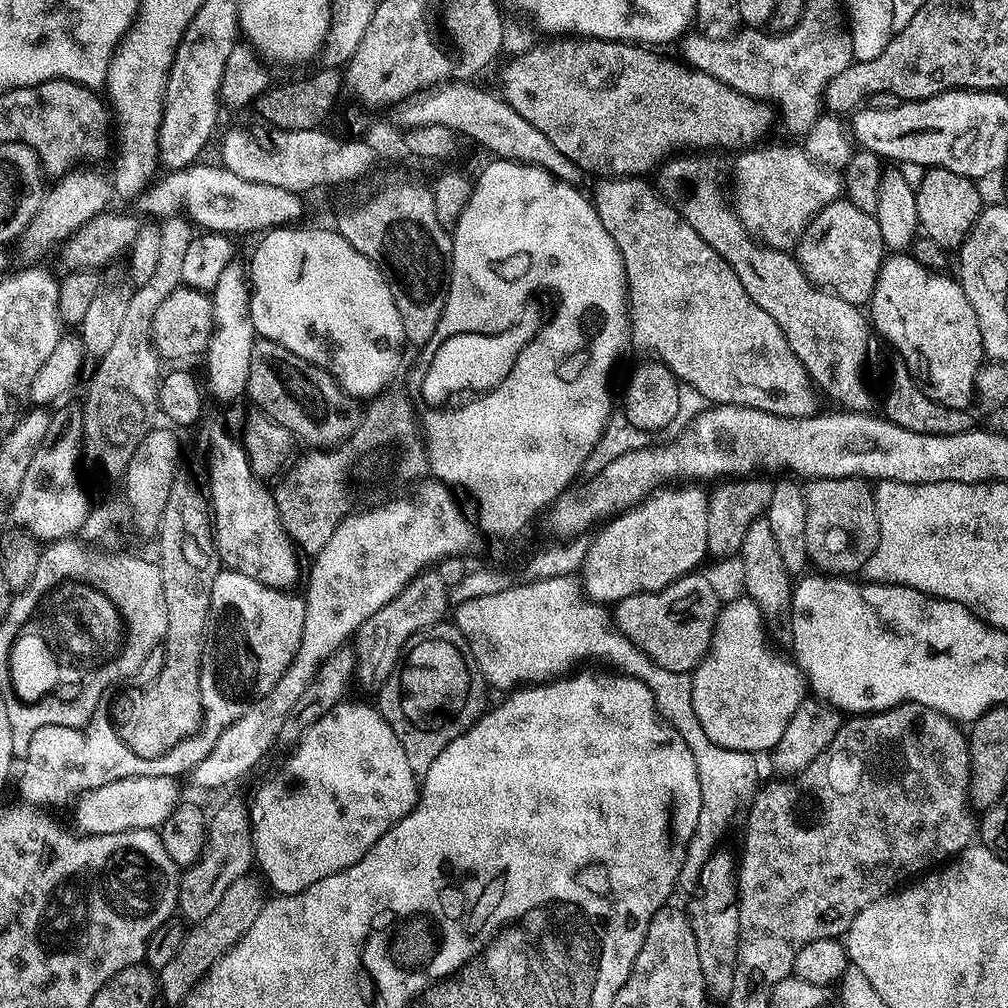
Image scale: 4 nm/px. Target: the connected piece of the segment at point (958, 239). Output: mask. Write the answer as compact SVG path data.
M927 169L921 184L916 187L920 232L945 250L959 249L982 211L980 192L976 188L979 188L977 181L954 174L954 170Z

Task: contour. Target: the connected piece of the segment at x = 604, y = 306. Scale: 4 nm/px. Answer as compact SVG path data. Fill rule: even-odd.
M493 159L493 164L488 164L480 172L480 177L475 177L472 185L472 193L469 201L466 202L465 209L462 210L461 216L458 218L452 237L452 277L450 278L450 286L448 287L448 297L446 298L446 306L442 310L440 321L438 322L438 330L434 330L431 340L431 348L433 356L428 360L428 373L424 376L424 381L420 384L420 400L424 403L424 409L421 407L418 412L418 419L422 425L422 435L426 441L428 449L428 462L431 466L433 475L437 481L443 482L453 489L463 490L467 484L492 484L494 492L500 492L500 506L502 508L514 508L516 506L516 492L524 492L524 496L546 496L546 498L559 499L562 493L569 491L573 487L572 479L579 474L587 465L588 455L594 450L594 446L600 441L600 436L604 433L604 427L608 424L608 420L614 416L612 410L612 392L608 389L608 379L612 376L612 367L616 364L616 359L620 356L620 351L627 345L630 340L630 321L628 319L628 283L626 282L626 274L624 273L624 263L622 262L622 254L618 250L618 246L614 246L614 238L610 238L610 234L606 234L606 226L602 226L602 222L596 213L595 203L591 199L588 200L579 192L575 183L568 183L559 180L554 174L540 168L534 164L521 164L518 161ZM508 364L508 369L504 372L504 377L497 384L491 384L488 379L492 376L492 371L496 367L504 368ZM472 368L480 368L476 372L476 376L480 380L484 380L480 384L480 392L476 388L472 388Z

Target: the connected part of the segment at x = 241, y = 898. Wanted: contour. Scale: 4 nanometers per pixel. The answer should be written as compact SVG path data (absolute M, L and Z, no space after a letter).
M249 874L234 881L226 890L226 894L222 894L222 902L214 906L213 913L193 923L187 929L178 954L174 954L174 958L170 958L170 962L166 962L166 966L159 969L158 992L166 1003L173 1004L173 1006L183 1003L196 989L196 985L204 979L204 975L240 941L242 934L246 934L250 926L254 926L254 918L258 918L266 902L265 889L261 881L259 879L256 881L254 877L255 875Z

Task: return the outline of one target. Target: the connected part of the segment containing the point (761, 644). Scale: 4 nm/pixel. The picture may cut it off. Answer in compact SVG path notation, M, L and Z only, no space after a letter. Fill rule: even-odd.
M747 594L723 605L716 620L712 646L704 661L691 673L694 714L702 722L702 730L718 746L751 752L771 753L786 734L794 710L809 691L804 671L795 659L779 656L768 648L764 637L766 616Z

